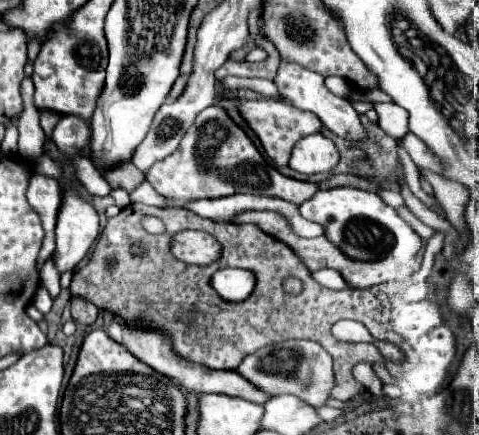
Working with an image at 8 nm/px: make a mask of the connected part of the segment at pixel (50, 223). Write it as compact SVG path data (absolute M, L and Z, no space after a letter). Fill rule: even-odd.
M34 174L30 188L28 188L28 202L36 212L40 214L42 226L44 226L44 244L40 250L40 266L48 256L54 252L54 226L56 226L56 214L60 208L60 188L54 188L54 178L44 174Z

